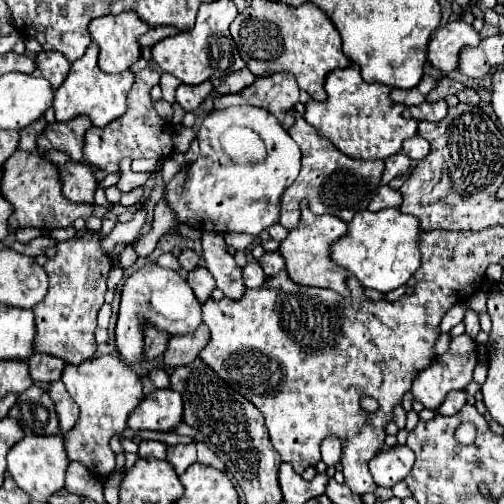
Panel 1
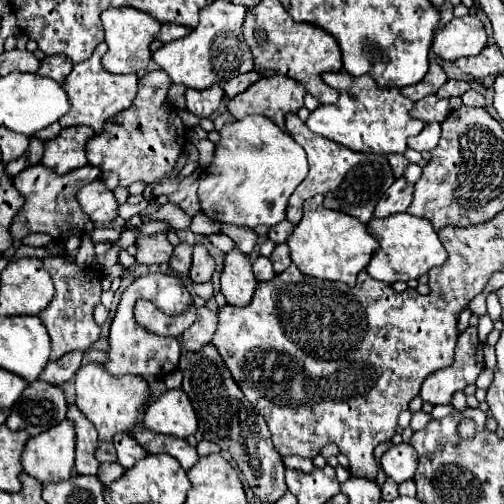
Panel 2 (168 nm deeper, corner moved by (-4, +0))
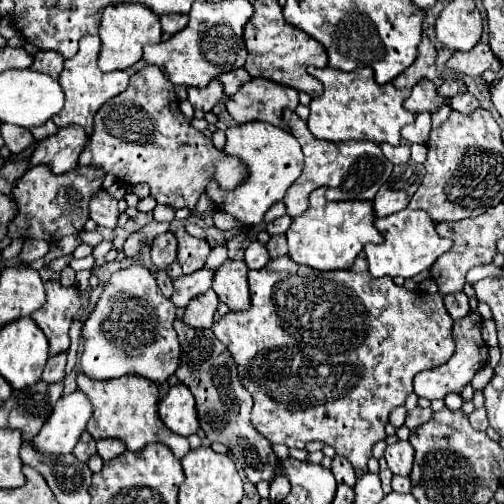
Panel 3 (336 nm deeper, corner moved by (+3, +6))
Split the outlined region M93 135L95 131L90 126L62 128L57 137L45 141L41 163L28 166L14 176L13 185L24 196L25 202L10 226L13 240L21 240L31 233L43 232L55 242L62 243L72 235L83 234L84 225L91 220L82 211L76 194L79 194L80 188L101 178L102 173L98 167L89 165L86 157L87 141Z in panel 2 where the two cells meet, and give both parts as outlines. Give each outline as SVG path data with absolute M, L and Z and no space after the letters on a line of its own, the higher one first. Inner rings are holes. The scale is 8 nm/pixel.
M90 126L62 128L57 137L45 141L41 164L51 167L57 175L84 167L89 164L86 157L87 141L93 135L95 131Z
M41 163L32 165L21 170L19 175L14 176L13 185L16 190L24 196L24 206L16 213L10 226L10 234L13 240L21 240L26 235L36 232L43 232L55 242L62 243L72 235L83 234L84 225L91 221L88 214L82 211L76 194L80 188L87 186L95 179L101 178L101 171L98 167L84 165L67 174L57 175L51 167L43 166Z

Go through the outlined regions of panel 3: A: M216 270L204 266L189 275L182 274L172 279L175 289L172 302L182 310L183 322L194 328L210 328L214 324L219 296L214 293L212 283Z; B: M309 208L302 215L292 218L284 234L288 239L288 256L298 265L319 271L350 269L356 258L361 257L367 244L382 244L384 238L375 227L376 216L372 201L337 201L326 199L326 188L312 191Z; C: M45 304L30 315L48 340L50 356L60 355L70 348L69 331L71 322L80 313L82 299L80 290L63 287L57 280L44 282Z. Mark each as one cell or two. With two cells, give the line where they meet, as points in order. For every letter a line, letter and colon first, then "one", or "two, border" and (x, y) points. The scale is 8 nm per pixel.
A: two, border (211, 288), (197, 294), (182, 310)
B: one
C: one

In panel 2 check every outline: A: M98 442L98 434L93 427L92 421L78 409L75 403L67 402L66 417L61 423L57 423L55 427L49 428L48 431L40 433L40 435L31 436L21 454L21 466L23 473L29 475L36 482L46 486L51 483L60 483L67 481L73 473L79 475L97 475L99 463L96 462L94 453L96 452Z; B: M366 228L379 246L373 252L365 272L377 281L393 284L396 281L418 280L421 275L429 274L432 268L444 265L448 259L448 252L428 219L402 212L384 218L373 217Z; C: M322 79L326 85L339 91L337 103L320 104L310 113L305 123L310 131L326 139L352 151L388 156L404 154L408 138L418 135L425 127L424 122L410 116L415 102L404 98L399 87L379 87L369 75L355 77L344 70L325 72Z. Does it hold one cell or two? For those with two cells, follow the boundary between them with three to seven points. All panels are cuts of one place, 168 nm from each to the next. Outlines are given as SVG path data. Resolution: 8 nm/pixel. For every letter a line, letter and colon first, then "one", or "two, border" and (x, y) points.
A: two, border (65, 419), (71, 423), (75, 436), (74, 472)
B: one
C: one

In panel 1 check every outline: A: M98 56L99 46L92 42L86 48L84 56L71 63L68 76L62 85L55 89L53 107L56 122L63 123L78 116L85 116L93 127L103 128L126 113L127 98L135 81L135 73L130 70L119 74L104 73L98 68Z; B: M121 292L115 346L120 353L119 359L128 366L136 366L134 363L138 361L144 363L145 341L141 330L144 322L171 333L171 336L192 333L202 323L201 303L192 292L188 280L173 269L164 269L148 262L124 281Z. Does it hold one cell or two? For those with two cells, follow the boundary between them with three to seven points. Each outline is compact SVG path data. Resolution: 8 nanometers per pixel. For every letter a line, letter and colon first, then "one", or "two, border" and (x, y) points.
A: one
B: one

